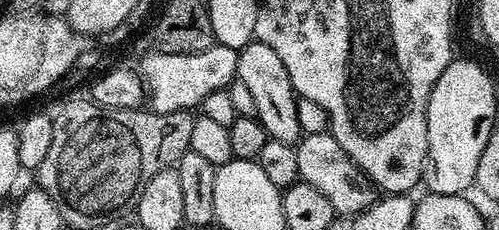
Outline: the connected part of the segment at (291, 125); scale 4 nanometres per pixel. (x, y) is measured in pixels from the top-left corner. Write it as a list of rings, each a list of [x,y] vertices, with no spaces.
[[[256,39],[238,49],[238,54],[239,61],[235,75],[238,80],[245,82],[246,88],[253,93],[255,119],[261,122],[261,126],[265,126],[270,139],[294,145],[301,136],[299,123],[295,117],[297,93],[281,58],[277,58],[274,50],[269,50],[269,46]]]

